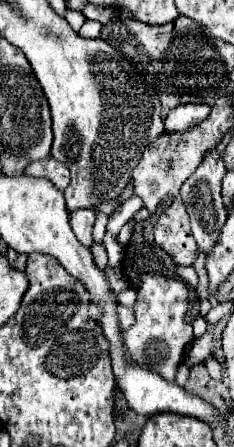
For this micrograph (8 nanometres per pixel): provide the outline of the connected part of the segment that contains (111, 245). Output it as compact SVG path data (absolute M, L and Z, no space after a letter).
M106 234L104 236L104 246L106 246L106 252L108 252L108 266L110 268L120 266L120 262L122 262L122 246L118 244L118 240L112 238L110 234Z

